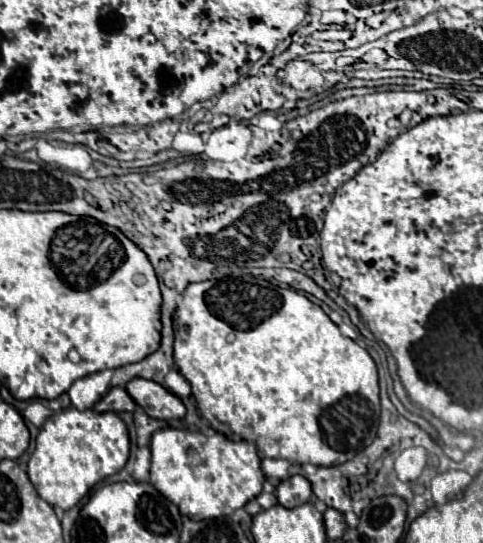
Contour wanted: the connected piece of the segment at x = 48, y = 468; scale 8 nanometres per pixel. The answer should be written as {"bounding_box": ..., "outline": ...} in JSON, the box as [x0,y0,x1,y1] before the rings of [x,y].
{"bounding_box":[29,407,129,507],"outline":[[[75,407],[53,413],[37,435],[35,453],[29,459],[29,479],[37,493],[53,507],[75,507],[93,485],[125,467],[129,459],[129,435],[115,413],[79,411]]]}

